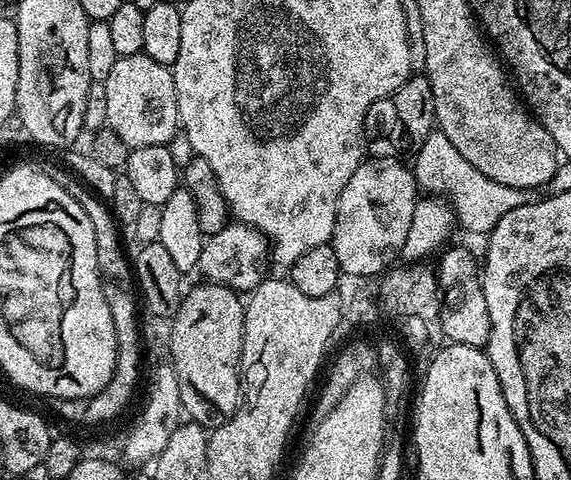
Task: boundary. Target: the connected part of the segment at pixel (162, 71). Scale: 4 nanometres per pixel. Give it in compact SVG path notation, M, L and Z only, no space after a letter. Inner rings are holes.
M120 55L104 81L108 97L106 126L111 127L131 149L144 145L167 145L180 131L176 105L176 81L169 67L147 55Z

